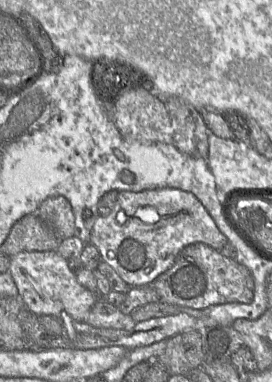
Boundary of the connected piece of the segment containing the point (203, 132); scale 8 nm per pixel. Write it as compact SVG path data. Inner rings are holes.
M176 96L164 97L164 105L172 123L172 144L185 155L207 159L208 129L201 112Z

